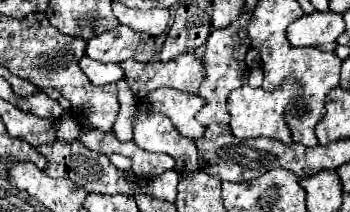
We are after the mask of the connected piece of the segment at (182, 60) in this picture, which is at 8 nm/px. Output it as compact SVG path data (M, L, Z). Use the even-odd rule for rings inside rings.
M196 53L178 55L170 63L160 61L138 63L134 59L128 59L122 63L122 69L136 97L146 97L158 87L172 87L186 93L196 93L204 79L202 61L198 59Z

